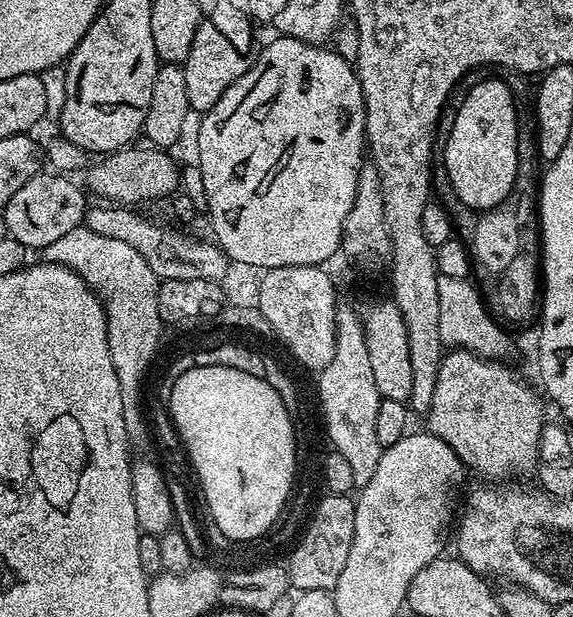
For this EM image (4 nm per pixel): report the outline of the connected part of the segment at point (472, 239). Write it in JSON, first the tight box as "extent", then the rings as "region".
{"extent":[431,68,541,326],"region":[[[486,68],[470,69],[453,91],[449,91],[433,135],[431,183],[438,204],[449,210],[458,236],[471,252],[473,277],[488,310],[508,326],[527,325],[536,320],[541,309],[541,226],[537,220],[537,203],[531,200],[531,141],[523,137],[523,173],[517,173],[519,193],[514,193],[515,201],[503,202],[498,209],[474,211],[467,205],[458,204],[453,183],[449,183],[449,175],[443,169],[445,143],[449,131],[453,131],[453,119],[471,86],[487,80],[488,76]]]}

